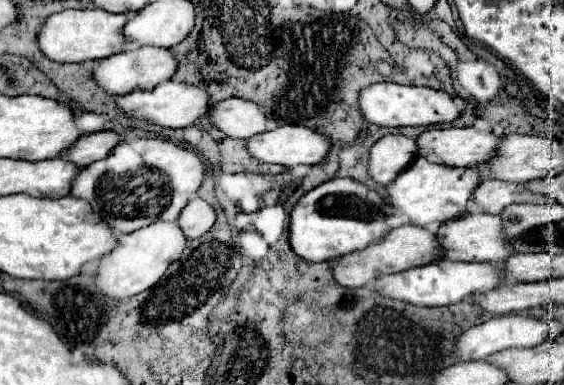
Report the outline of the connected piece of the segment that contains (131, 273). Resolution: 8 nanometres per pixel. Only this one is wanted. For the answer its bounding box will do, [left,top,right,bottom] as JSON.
[96,222,188,298]

